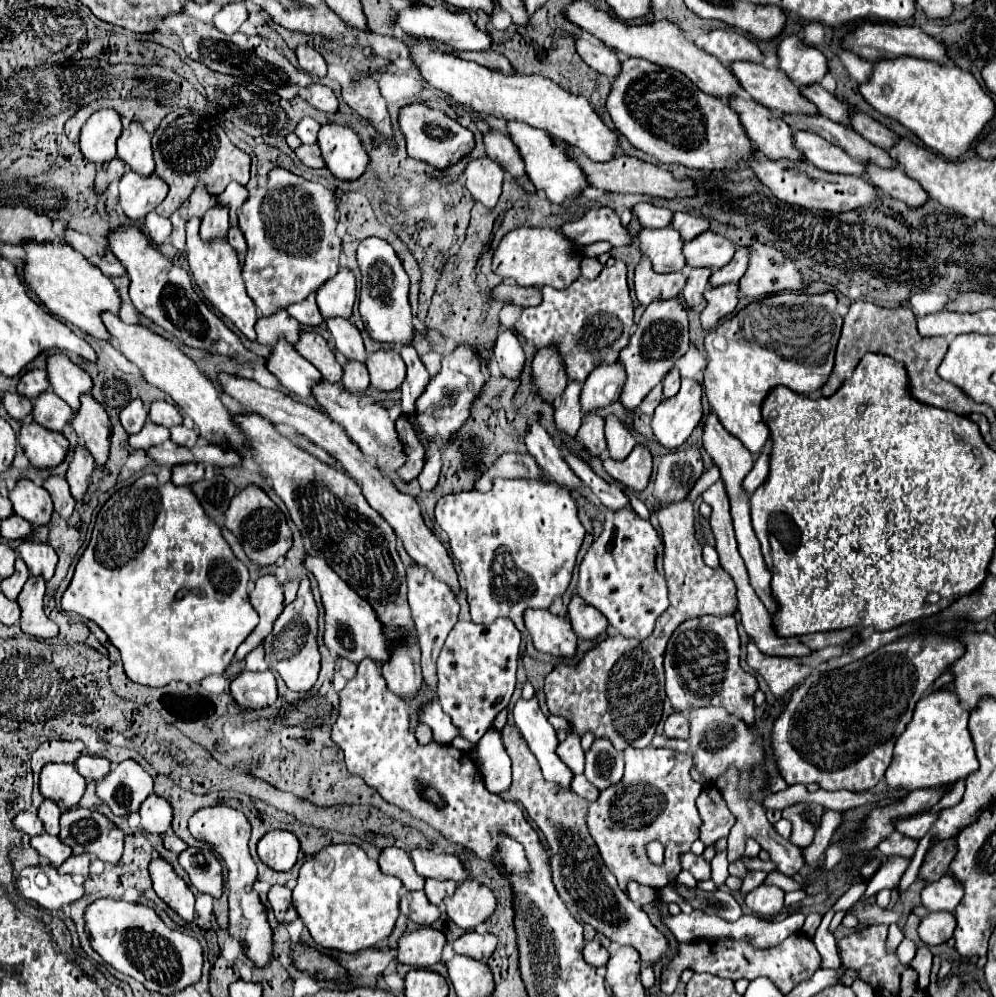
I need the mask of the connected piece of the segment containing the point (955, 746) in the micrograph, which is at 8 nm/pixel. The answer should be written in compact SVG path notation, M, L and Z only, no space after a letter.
M933 691L923 697L909 721L907 729L895 743L893 761L885 771L885 781L891 789L953 789L957 781L967 779L979 769L973 753L973 741L967 729L969 711L965 711L957 697L949 691Z

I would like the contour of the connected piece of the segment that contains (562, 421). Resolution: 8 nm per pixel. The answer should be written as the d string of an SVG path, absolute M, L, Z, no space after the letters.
M569 383L561 395L559 407L555 409L555 427L567 437L575 437L581 427L581 405L579 405L581 383Z

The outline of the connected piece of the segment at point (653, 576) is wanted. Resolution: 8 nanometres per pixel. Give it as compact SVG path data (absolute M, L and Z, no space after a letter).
M609 513L603 533L593 541L591 549L583 557L579 565L579 579L577 579L577 595L607 617L607 621L623 635L633 639L645 639L651 635L657 617L667 609L667 585L665 575L661 573L663 561L663 543L657 539L653 525L641 517L629 517L629 513Z

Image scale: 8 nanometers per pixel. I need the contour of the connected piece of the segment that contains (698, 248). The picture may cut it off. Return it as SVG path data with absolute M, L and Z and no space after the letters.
M705 231L683 245L683 255L687 261L687 267L709 267L719 269L721 265L727 265L735 253L735 245L719 237L711 231Z

